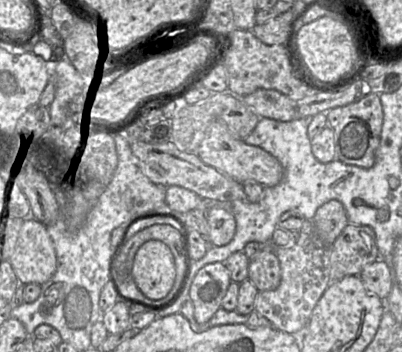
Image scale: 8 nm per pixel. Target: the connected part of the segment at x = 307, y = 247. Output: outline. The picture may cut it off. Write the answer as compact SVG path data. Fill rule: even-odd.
M330 200L318 208L312 220L305 220L300 237L291 248L275 252L281 268L281 281L274 290L261 291L254 303L254 312L268 319L271 326L289 333L300 332L326 289L331 285L328 270L328 245L331 245L349 224L342 203Z

